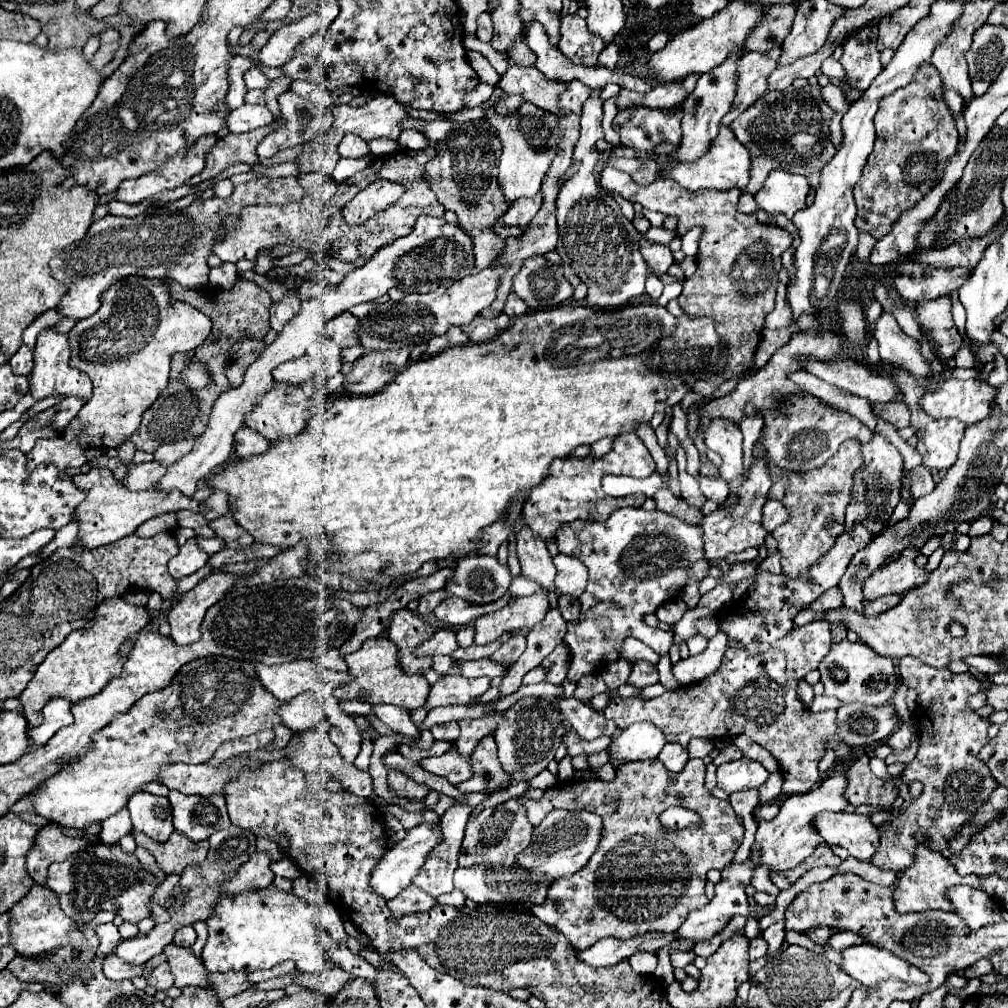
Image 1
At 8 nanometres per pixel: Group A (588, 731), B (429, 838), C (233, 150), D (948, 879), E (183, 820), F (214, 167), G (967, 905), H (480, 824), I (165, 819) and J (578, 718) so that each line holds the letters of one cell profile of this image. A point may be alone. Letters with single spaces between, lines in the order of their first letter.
A J
B
C F
D
E
G
H
I

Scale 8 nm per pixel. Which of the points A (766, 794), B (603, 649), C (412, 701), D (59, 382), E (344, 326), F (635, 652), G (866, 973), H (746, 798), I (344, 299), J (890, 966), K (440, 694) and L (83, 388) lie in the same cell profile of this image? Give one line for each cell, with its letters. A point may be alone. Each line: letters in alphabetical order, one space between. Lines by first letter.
A
B
C
D L
E
F
G J
H
I
K

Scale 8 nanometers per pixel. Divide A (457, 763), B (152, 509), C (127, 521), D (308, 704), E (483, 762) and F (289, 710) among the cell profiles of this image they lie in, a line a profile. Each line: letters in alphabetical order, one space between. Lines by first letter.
A
B C
D F
E

